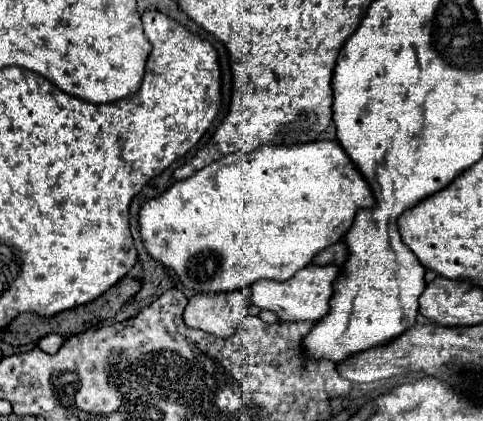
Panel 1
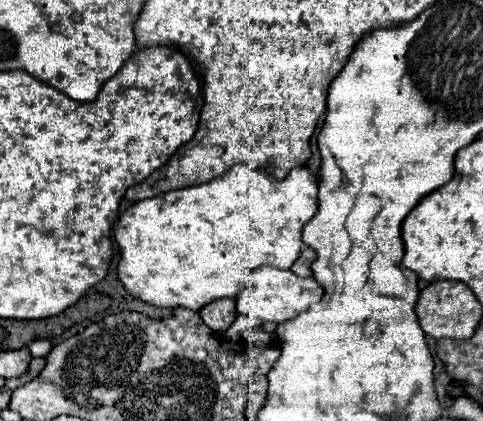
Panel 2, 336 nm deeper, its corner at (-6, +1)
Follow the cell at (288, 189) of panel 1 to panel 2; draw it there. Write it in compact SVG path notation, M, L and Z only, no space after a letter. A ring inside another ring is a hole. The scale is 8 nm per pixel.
M236 164L236 168L230 168L228 174L210 180L208 184L200 184L200 186L190 186L190 188L182 188L182 190L170 190L166 194L148 198L148 200L140 200L136 204L132 204L114 224L114 240L118 244L120 250L120 262L116 266L116 274L118 280L124 284L124 288L138 300L158 306L158 308L188 308L198 312L200 308L204 308L208 302L218 300L218 298L236 298L244 288L248 288L252 284L252 272L258 266L274 266L280 270L288 270L294 260L300 256L300 250L304 246L302 242L302 228L304 224L316 214L316 200L318 200L318 178L314 174L308 172L308 168L292 168L292 172L288 174L288 180L272 180L272 176L268 176L268 172L256 172L252 168L248 168L246 164Z

